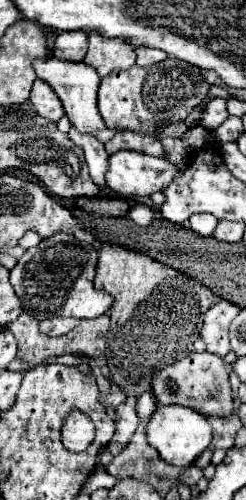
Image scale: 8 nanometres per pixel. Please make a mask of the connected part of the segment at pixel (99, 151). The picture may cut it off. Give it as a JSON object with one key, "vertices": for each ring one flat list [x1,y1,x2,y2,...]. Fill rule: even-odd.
{"vertices":[[69,131,69,137,85,151,85,159,87,159,87,165,89,165,89,173,91,173,91,179,101,187,101,189,107,189,107,181,105,181,105,173,109,169,109,155,105,151,105,145,99,143,95,139,95,135,77,135,77,131]]}

